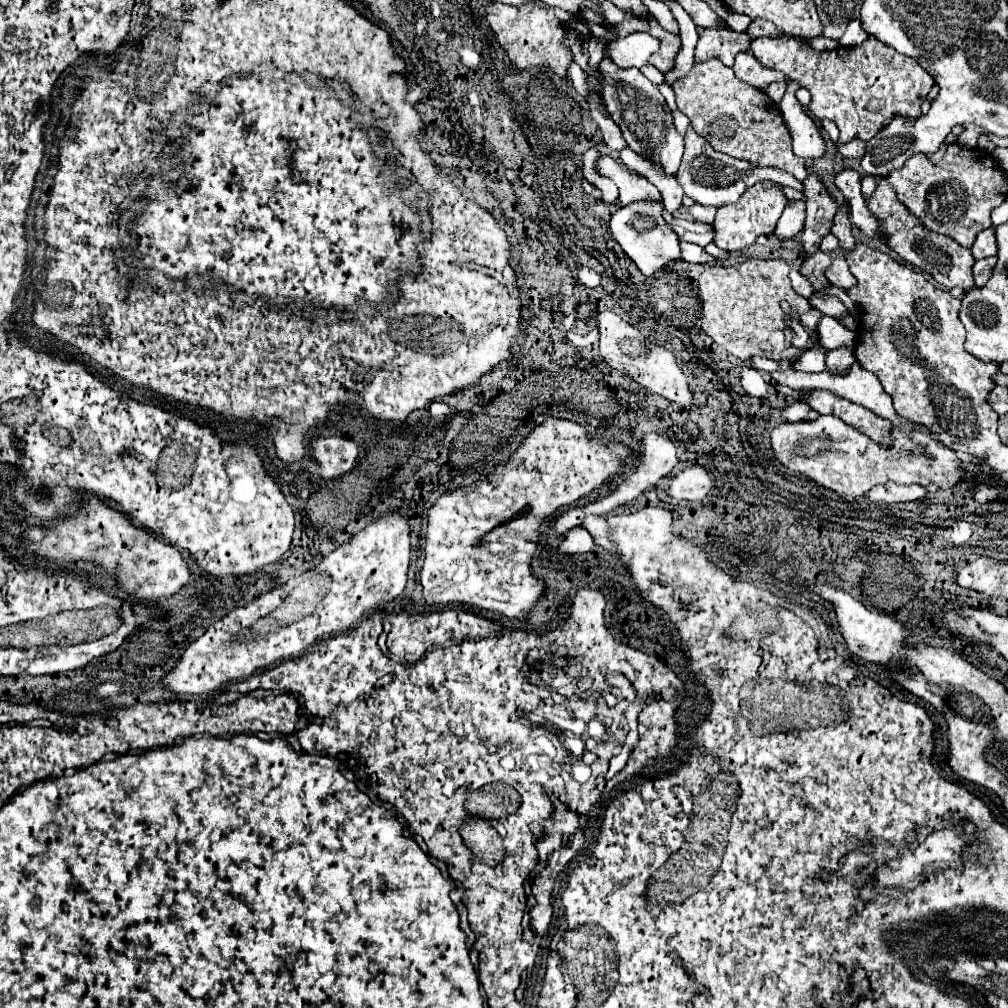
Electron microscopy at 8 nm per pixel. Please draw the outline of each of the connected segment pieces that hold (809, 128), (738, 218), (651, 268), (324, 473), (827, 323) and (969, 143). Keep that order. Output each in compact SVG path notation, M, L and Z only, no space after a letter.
M790 79L786 83L786 93L784 93L782 101L778 103L778 109L780 109L784 123L792 135L794 153L802 159L818 159L824 155L826 145L818 133L818 127L806 115L804 107L798 103L798 99L796 99L798 89L800 89L800 85Z
M760 181L756 183L754 187L750 187L738 203L734 205L724 205L718 209L716 213L716 219L714 219L714 229L716 229L716 237L714 237L714 243L728 251L728 253L734 253L734 251L740 251L740 249L746 249L750 247L760 235L768 235L776 229L776 223L778 223L778 217L782 215L788 199L784 197L782 185L778 183L772 183L772 181Z
M644 201L620 207L610 223L608 229L612 237L618 241L622 251L636 263L636 267L644 275L654 275L656 271L664 269L670 261L680 259L680 241L678 235L668 227L668 223L662 219L662 209L658 205L650 205Z
M316 437L311 443L312 455L319 465L320 479L336 481L354 469L358 445L346 437Z
M822 317L817 325L818 339L828 350L833 350L841 346L848 349L854 347L856 341L856 333L844 329L842 325L838 325L838 321L834 317Z
M966 123L966 125L964 125L964 131L962 131L960 137L958 137L958 143L960 143L960 145L966 145L966 147L976 147L978 137L984 135L984 133L986 133L986 129L982 129L982 127L978 127L978 125L972 125L972 123Z

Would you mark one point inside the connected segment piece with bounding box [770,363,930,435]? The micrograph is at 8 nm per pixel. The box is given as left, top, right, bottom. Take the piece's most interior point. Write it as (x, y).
(859, 386)

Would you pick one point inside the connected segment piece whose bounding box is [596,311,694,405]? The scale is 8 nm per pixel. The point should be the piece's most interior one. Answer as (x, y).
(622, 345)

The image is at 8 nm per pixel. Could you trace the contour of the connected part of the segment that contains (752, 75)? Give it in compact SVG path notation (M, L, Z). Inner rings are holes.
M738 53L736 55L736 63L734 63L734 73L738 79L764 89L768 83L772 81L784 81L786 83L786 75L774 69L766 69L764 65L760 65L752 53Z

